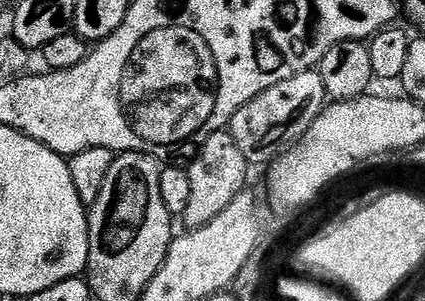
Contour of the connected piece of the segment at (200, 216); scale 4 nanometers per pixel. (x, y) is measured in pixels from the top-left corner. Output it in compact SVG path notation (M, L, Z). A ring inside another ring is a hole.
M223 129L212 133L197 150L198 156L188 163L192 194L188 201L188 209L184 209L180 217L181 222L186 222L185 226L190 229L216 221L216 217L220 217L220 213L224 213L224 209L228 209L228 205L232 205L238 194L248 187L246 183L248 164L244 153L240 153L240 149L236 146L236 141L232 141L229 130Z

